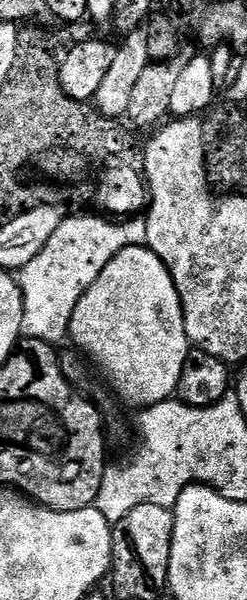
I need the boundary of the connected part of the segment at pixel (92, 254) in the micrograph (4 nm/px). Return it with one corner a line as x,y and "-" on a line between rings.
90,214
79,215
76,219
64,218
57,233
49,237
45,249
41,249
41,253
18,272
19,287
23,291
23,335
27,339
52,345
66,340
71,330
73,309
77,309
77,301
85,297
85,289
101,277
101,269
105,269
117,253
146,244
146,218
127,217
122,221
112,221

